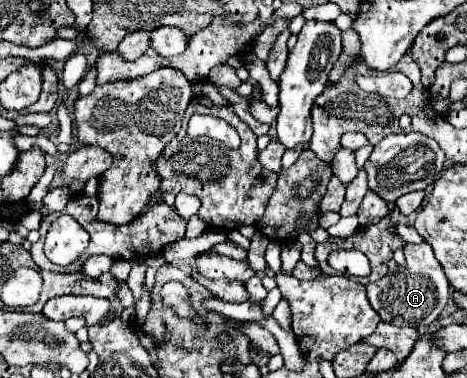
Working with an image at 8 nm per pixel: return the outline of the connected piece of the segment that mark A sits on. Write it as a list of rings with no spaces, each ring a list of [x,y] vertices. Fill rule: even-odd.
[[[405,242],[403,252],[408,274],[386,274],[376,282],[368,282],[366,284],[368,300],[384,322],[396,326],[414,326],[414,328],[430,326],[440,316],[442,308],[450,298],[450,284],[446,280],[444,268],[434,258],[434,250],[430,244]]]

